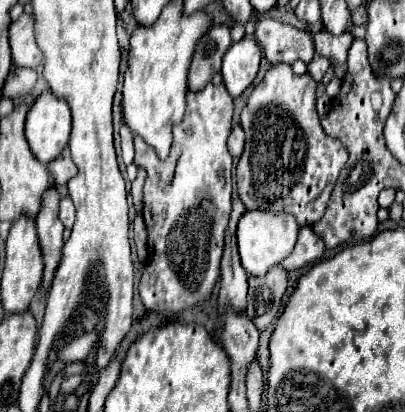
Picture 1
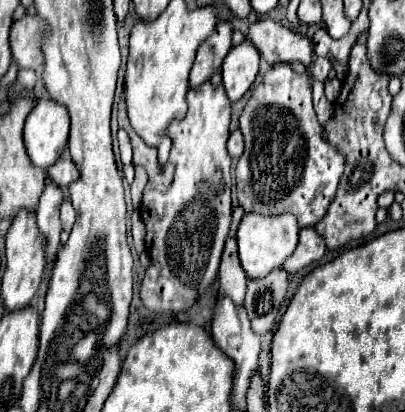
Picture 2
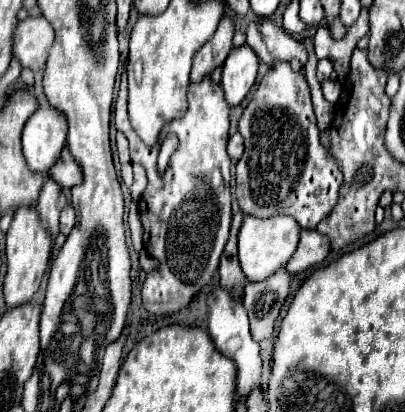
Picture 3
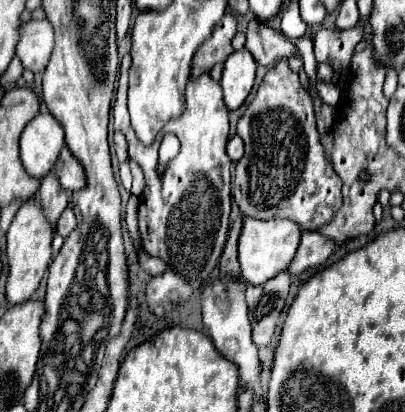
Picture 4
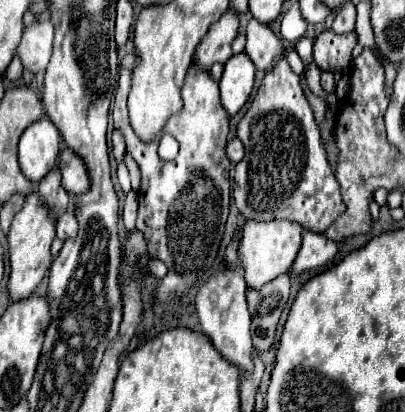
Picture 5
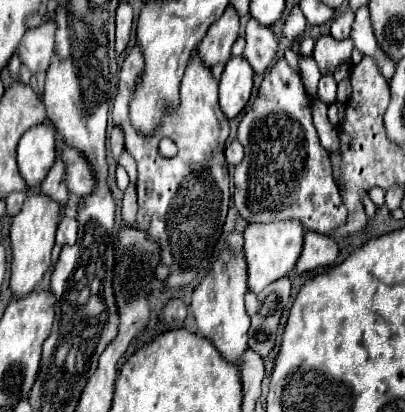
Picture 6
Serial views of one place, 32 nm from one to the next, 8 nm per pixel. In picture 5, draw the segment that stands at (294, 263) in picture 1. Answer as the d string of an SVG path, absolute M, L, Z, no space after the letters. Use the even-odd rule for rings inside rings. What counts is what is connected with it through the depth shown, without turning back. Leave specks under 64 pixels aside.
M304 230L302 248L298 252L296 264L292 266L292 272L300 274L304 270L314 270L314 268L326 266L336 258L336 254L338 254L338 246L334 240L326 238L324 234Z

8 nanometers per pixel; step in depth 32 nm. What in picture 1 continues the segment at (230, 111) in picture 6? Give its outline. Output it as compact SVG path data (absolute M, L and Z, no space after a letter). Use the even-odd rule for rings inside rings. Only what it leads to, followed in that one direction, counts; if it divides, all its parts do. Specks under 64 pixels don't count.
M244 36L240 42L234 42L228 48L222 62L222 78L232 98L238 98L254 82L260 54L258 44L250 36Z

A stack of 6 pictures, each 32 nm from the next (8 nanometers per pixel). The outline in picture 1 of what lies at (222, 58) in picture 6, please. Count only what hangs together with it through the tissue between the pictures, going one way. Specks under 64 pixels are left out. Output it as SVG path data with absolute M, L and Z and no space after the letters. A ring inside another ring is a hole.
M216 24L196 46L192 66L188 72L188 88L200 90L204 84L212 80L212 74L220 70L222 58L232 44L230 38L230 26L228 24Z

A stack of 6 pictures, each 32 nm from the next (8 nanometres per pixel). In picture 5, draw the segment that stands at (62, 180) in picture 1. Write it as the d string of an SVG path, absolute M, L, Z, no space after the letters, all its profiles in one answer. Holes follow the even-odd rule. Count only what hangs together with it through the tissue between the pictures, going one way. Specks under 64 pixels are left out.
M64 148L60 152L60 168L64 172L64 188L72 194L86 194L90 190L90 174L80 156L74 150Z

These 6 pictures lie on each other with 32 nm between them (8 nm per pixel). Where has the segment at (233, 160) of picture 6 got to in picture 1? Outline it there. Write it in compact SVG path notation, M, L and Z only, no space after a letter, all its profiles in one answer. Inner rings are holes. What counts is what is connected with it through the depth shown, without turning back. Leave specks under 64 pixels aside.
M236 126L228 138L228 150L234 158L240 158L242 154L242 148L244 148L244 132L240 126Z

